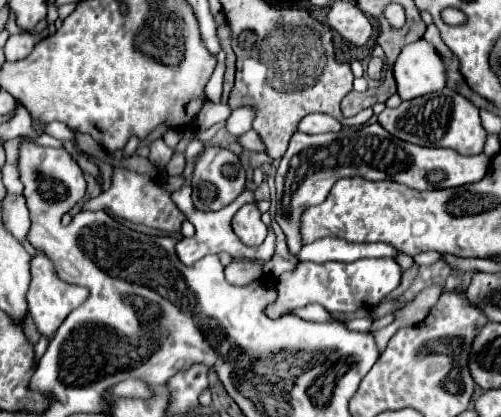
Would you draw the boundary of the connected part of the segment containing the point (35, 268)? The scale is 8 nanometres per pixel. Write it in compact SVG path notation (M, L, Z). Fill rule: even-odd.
M38 252L30 264L32 264L32 282L30 282L30 290L28 290L28 308L30 308L30 314L32 314L34 324L40 330L40 334L44 334L46 338L52 338L56 334L56 330L60 328L60 324L66 320L66 316L87 299L89 292L82 286L64 284L52 272L52 262L48 258L44 258L42 252Z

